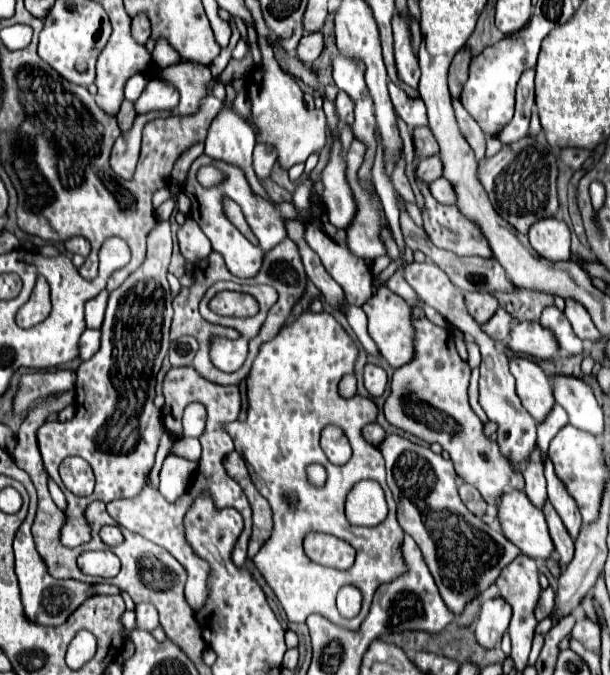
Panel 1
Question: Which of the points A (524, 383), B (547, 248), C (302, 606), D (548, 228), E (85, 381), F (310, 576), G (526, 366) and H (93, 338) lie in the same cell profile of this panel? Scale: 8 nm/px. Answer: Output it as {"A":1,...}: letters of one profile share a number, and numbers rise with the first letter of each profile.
{"A":1,"B":2,"C":3,"D":2,"E":4,"F":3,"G":1,"H":5}

